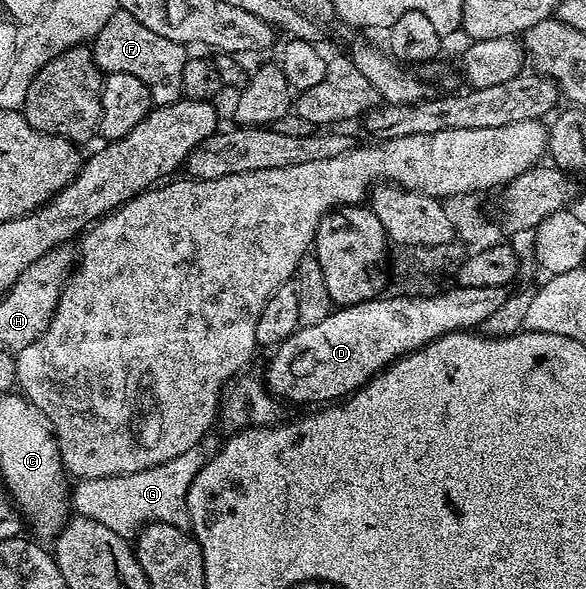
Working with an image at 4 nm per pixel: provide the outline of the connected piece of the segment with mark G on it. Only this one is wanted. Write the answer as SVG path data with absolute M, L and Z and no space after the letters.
M198 448L187 450L173 461L161 462L133 474L78 480L71 491L72 508L76 514L89 517L126 539L150 522L176 524L178 518L186 514L188 487L205 462L200 453Z

